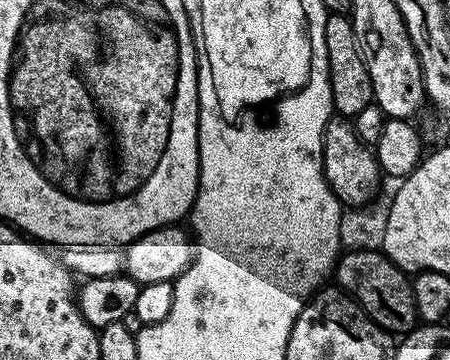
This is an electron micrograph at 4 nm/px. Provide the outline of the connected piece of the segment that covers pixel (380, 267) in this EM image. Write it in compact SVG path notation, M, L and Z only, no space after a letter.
M351 250L342 253L336 261L333 276L337 278L336 285L354 297L366 313L391 335L404 336L418 325L410 277L382 251Z

